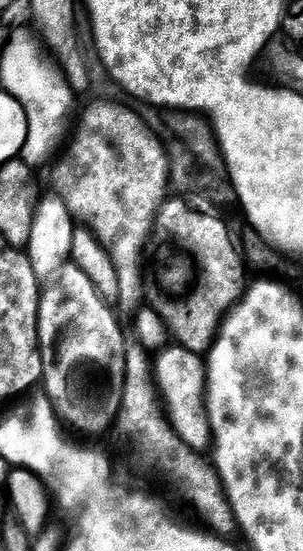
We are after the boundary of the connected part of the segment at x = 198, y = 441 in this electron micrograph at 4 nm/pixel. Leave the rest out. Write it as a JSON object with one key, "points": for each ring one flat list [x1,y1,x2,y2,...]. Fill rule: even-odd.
{"points":[[169,345,155,355,154,377,163,409,177,439,181,443,185,442,189,451,207,451,212,440,212,429,208,423,206,405,208,372,205,359,183,346]]}

